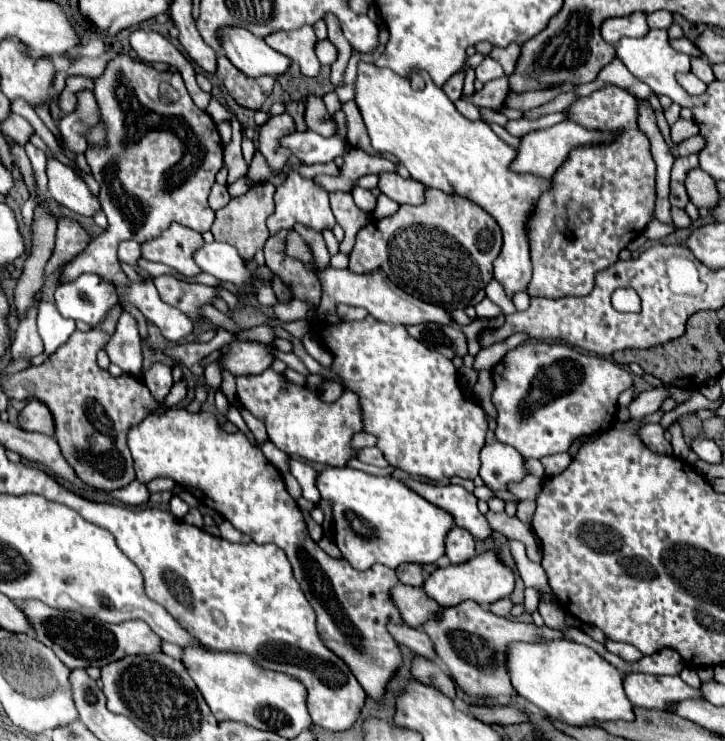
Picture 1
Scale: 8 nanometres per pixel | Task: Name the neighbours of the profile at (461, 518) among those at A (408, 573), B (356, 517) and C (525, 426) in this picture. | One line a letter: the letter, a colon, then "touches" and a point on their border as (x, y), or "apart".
A: apart
B: touches (429, 501)
C: apart

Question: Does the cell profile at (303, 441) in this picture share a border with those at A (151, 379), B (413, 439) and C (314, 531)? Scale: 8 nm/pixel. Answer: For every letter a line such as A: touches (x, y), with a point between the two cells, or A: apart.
A: apart
B: touches (359, 404)
C: apart

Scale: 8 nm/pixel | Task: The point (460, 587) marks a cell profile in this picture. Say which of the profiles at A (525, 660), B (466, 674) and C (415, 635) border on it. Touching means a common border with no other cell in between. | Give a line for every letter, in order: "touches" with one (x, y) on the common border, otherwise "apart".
A: apart
B: touches (467, 600)
C: apart

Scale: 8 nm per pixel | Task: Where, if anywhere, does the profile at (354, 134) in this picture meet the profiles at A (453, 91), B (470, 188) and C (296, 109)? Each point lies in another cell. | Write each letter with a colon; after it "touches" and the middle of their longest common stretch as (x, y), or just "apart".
A: apart
B: touches (365, 127)
C: apart

